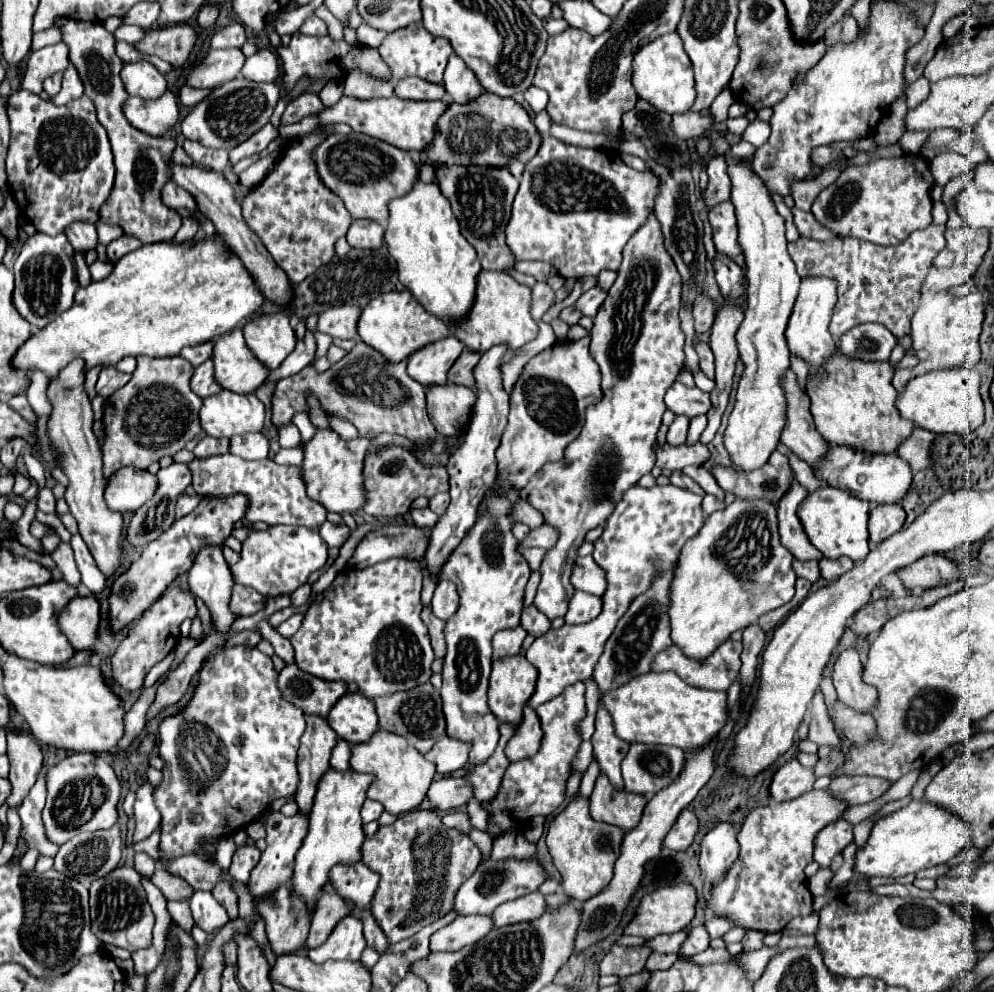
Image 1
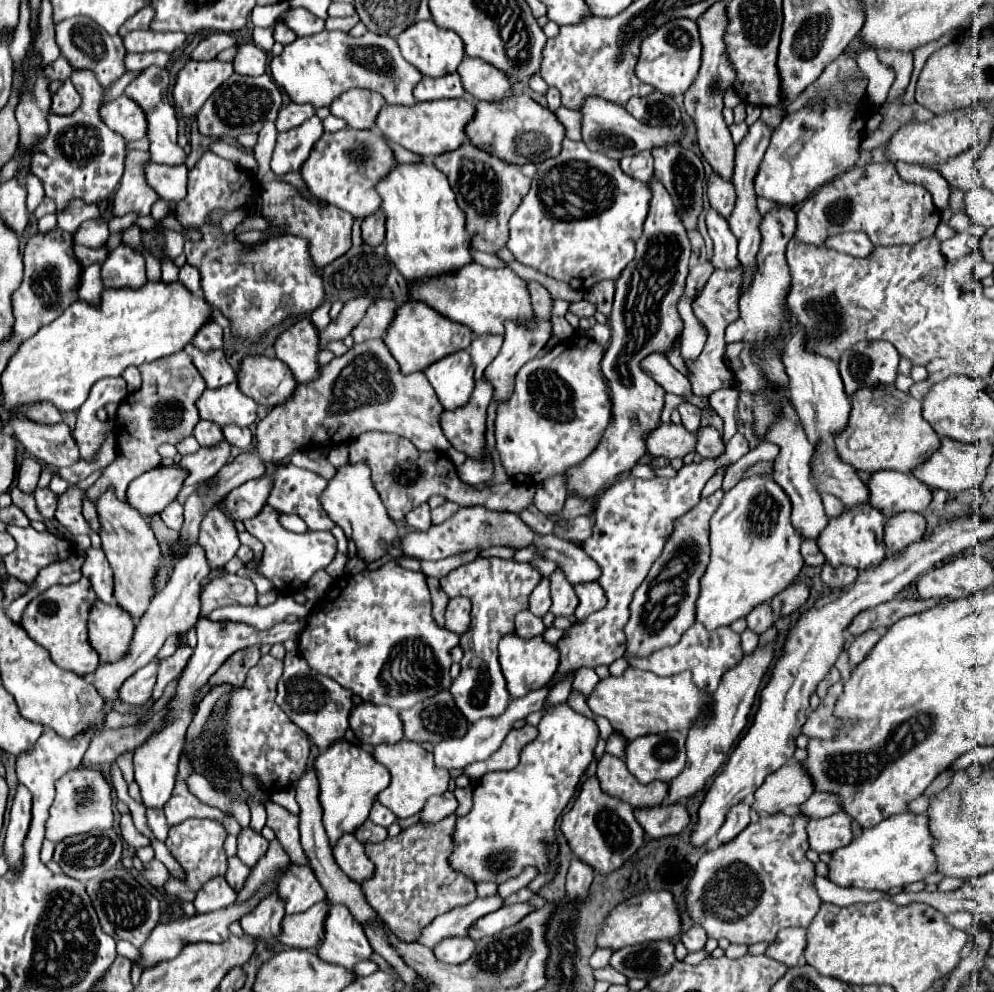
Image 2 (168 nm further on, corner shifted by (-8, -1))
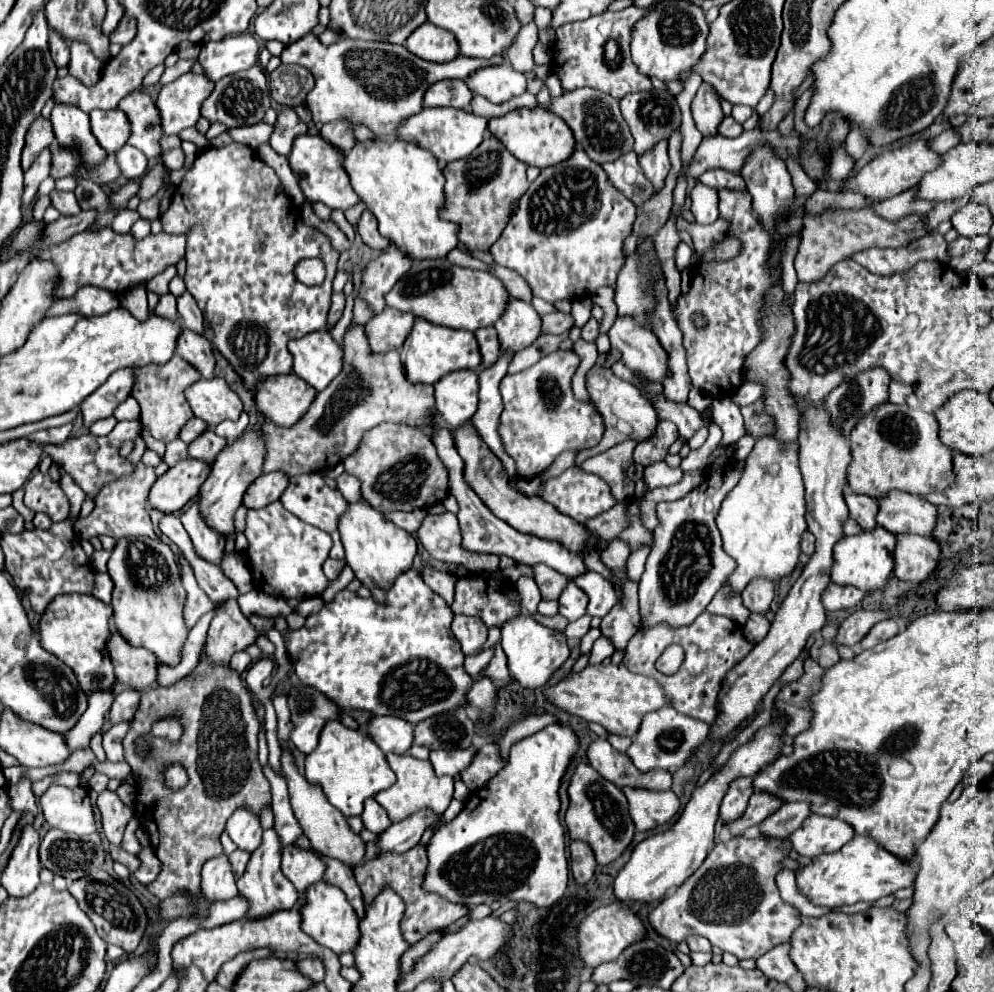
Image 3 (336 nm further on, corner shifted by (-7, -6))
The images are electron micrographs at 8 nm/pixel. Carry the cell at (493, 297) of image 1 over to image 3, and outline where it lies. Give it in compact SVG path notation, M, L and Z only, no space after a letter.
M438 258L434 262L414 262L412 268L396 282L390 294L386 294L388 308L410 312L438 326L462 328L470 332L492 326L504 314L508 300L510 294L506 292L504 284L490 272L460 268Z

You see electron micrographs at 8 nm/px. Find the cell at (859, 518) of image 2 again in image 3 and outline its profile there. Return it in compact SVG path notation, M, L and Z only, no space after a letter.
M876 528L872 532L860 532L856 536L846 536L834 546L834 568L832 568L832 582L840 586L856 586L858 590L872 592L882 590L890 574L894 572L894 546L896 536L884 528Z

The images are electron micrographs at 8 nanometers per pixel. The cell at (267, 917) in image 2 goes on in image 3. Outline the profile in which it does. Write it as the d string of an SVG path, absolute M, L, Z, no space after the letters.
M266 828L262 832L262 844L258 846L258 850L254 850L254 854L250 854L250 862L248 862L242 878L238 878L238 882L236 882L238 890L250 900L250 910L248 910L246 918L262 918L276 910L294 908L294 904L298 900L298 892L294 890L294 884L280 870L280 850L282 850L282 842L280 842L276 830Z

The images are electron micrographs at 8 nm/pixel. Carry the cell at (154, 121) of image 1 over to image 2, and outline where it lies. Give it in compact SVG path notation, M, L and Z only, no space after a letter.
M117 97L101 107L101 119L109 129L123 135L125 141L137 141L147 137L147 117L143 117L139 105L131 103L129 97Z

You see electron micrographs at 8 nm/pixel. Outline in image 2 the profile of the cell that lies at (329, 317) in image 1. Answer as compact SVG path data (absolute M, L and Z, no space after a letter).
M377 301L375 305L371 305L371 309L367 309L367 313L363 315L363 321L359 321L359 325L355 325L355 329L351 331L355 343L383 337L385 329L393 321L395 309L397 309L395 301Z

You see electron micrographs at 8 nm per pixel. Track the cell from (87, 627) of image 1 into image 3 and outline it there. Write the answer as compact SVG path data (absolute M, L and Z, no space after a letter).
M114 632L108 642L108 652L114 664L116 678L122 686L140 692L156 684L160 662L154 654L150 654L150 650L136 648Z

